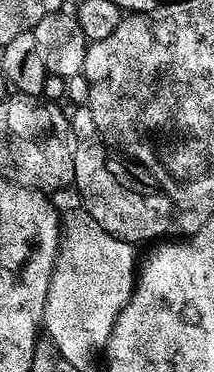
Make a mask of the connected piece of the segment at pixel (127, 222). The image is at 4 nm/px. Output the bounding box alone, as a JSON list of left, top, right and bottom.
[73,107,175,246]

